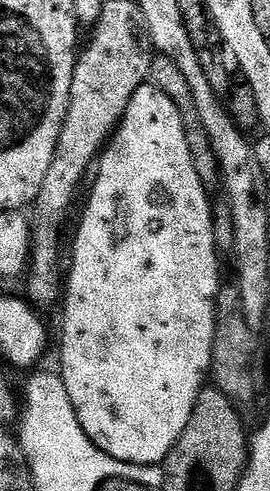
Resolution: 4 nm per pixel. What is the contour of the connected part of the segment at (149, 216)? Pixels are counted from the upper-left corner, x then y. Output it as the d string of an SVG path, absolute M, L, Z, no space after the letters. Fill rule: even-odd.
M145 84L138 88L138 92L134 92L134 96L130 100L130 104L124 113L124 119L116 127L110 141L105 145L102 153L98 158L98 169L95 171L96 183L92 186L92 195L88 198L88 207L84 210L84 215L80 218L80 227L76 230L76 243L72 246L72 271L67 271L66 274L66 289L62 294L62 307L64 306L64 331L60 334L60 367L58 373L60 379L64 381L66 388L66 396L70 398L70 404L76 413L76 419L80 427L84 429L84 435L96 445L97 451L101 455L109 454L112 458L117 458L120 462L133 462L136 466L152 466L163 463L167 458L168 453L174 448L174 444L182 436L182 432L186 428L186 424L190 420L190 416L194 412L194 404L198 400L200 391L205 389L206 379L209 377L211 368L211 346L214 344L215 332L215 316L216 316L216 298L217 294L222 289L220 282L220 263L214 244L214 228L212 227L212 209L213 203L208 202L209 191L202 184L202 180L198 180L198 172L194 172L194 160L190 160L190 147L186 145L186 132L182 124L182 116L178 112L178 108L174 104L174 100L170 100L170 96L166 96L166 92L159 90L157 86ZM147 198L160 198L156 202L156 206L151 206L147 202Z

